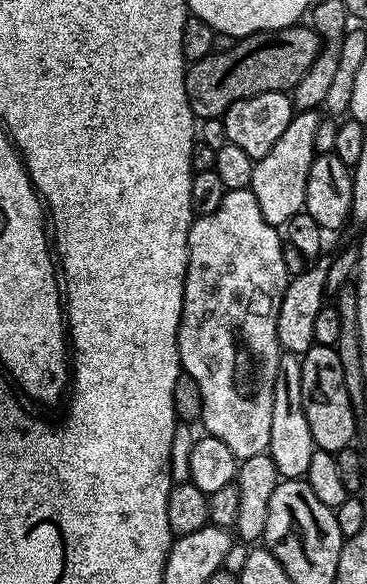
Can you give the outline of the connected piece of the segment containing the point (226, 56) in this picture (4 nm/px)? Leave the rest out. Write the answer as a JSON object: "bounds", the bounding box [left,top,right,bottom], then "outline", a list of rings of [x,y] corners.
{"bounds":[186,22,322,121],"outline":[[[302,22],[291,28],[241,37],[232,50],[211,52],[209,56],[187,67],[186,93],[190,109],[199,121],[217,121],[226,113],[228,106],[244,98],[269,92],[289,93],[300,82],[300,78],[308,74],[308,66],[316,62],[321,48],[322,40],[318,33]]]}

